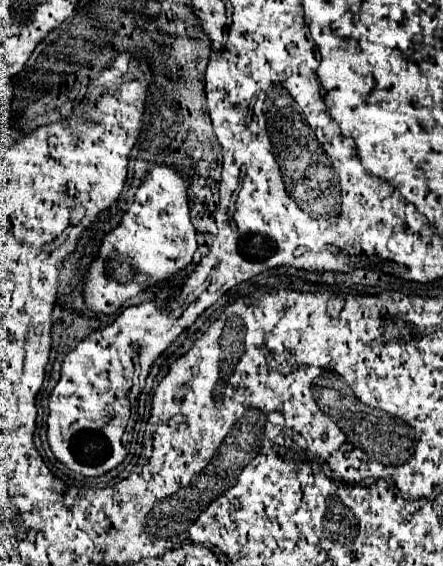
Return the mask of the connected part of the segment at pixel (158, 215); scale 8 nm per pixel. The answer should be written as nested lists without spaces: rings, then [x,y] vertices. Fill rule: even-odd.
[[[169,165],[151,167],[133,199],[133,205],[123,213],[119,225],[105,233],[99,255],[93,259],[85,275],[83,299],[87,307],[99,313],[115,313],[127,299],[141,291],[167,281],[173,273],[185,269],[197,249],[195,227],[189,219],[189,181]]]

